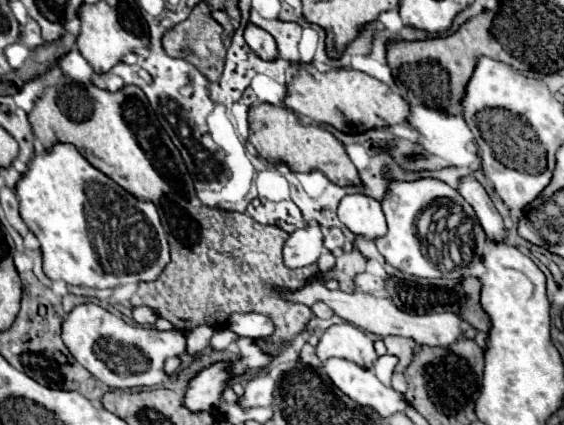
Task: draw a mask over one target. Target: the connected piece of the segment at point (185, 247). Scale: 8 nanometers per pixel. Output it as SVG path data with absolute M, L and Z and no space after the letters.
M62 83L58 89L46 89L28 119L44 149L50 149L54 143L72 143L90 165L106 173L122 189L134 193L140 201L152 201L156 205L168 235L172 259L156 281L138 285L138 291L130 299L132 307L150 307L184 335L198 325L222 329L232 313L262 313L270 317L274 333L258 339L262 343L288 343L308 329L312 309L286 301L282 289L302 289L318 273L318 267L288 269L282 263L286 231L260 225L246 213L212 209L196 197L182 155L162 125L156 123L156 115L142 89L128 85L116 93L108 93L96 85Z

